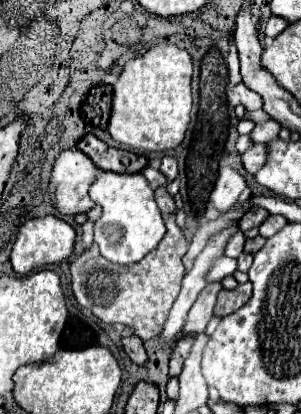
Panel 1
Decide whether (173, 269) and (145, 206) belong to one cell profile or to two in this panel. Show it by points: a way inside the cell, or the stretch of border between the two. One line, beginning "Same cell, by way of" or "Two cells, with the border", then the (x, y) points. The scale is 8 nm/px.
Two cells, with the border (128, 265), (143, 260), (152, 250), (155, 250), (160, 245), (162, 238), (166, 235), (166, 223), (156, 202), (155, 191)

